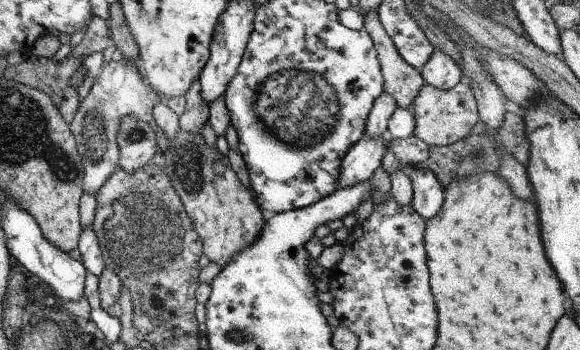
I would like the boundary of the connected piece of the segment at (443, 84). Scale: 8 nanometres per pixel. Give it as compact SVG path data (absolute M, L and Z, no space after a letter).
M434 49L420 70L424 83L437 89L449 89L462 81L461 68L446 53Z

